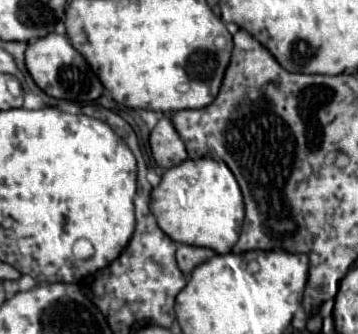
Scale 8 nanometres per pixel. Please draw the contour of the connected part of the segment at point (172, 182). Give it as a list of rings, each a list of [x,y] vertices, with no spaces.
[[[210,157],[186,159],[170,167],[158,187],[152,189],[150,211],[160,229],[176,243],[208,247],[216,253],[230,253],[238,241],[244,221],[244,201],[240,187],[224,161]]]

